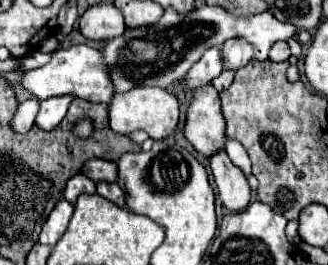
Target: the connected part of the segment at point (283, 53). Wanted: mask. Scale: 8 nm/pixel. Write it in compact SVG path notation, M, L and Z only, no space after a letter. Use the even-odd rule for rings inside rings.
M275 42L269 50L269 60L273 62L283 62L283 60L289 60L291 52L289 52L289 46L287 42Z

